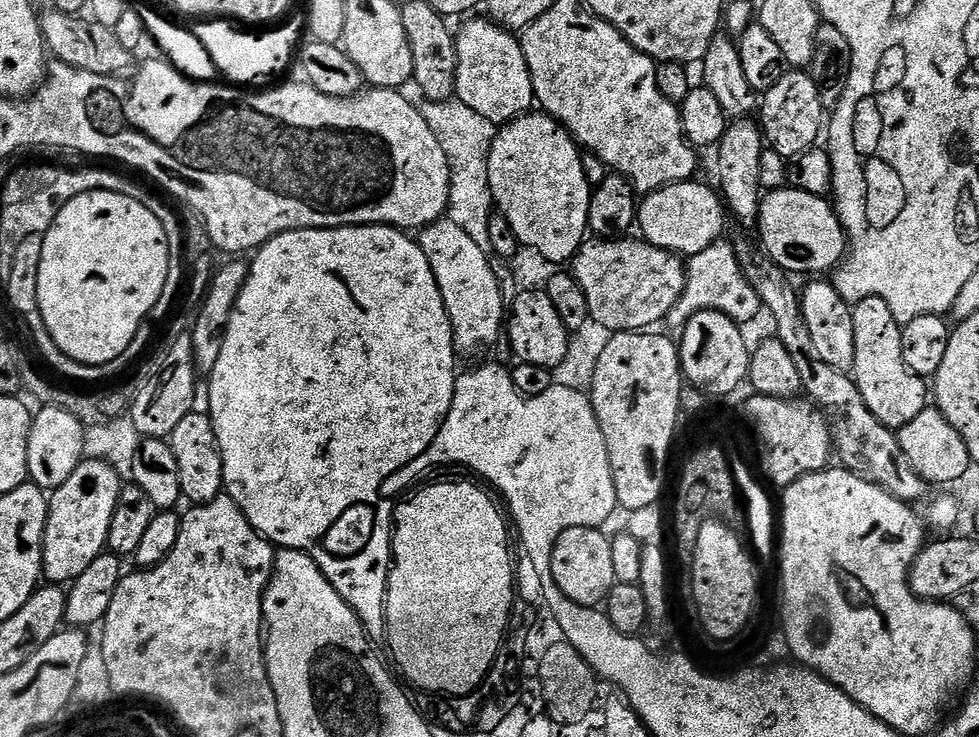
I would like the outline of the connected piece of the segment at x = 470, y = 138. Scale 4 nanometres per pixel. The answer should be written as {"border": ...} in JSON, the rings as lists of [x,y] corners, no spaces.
{"border":[[[430,98],[424,100],[418,106],[420,113],[438,138],[451,168],[451,196],[448,199],[447,215],[459,224],[480,248],[489,251],[490,218],[496,210],[489,184],[489,152],[493,148],[497,125],[460,101],[434,101]]]}

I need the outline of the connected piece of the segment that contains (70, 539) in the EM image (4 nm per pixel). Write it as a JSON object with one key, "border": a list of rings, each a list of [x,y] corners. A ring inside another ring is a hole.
{"border":[[[104,458],[81,460],[74,474],[51,493],[44,531],[44,576],[53,584],[71,585],[107,549],[110,518],[114,518],[122,487],[117,465],[107,462]]]}

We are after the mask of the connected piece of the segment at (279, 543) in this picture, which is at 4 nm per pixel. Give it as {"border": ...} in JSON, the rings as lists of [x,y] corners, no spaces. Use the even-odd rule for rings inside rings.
{"border":[[[362,224],[347,228],[299,228],[283,232],[268,240],[255,253],[244,289],[228,319],[222,335],[222,354],[214,362],[214,370],[207,377],[208,405],[216,441],[224,463],[224,487],[256,531],[277,549],[307,552],[326,574],[326,578],[342,594],[342,598],[360,615],[367,629],[382,626],[384,616],[384,583],[393,568],[394,524],[384,524],[376,512],[376,489],[384,488],[388,479],[432,445],[440,427],[450,414],[456,393],[456,358],[458,351],[447,314],[442,290],[419,243],[407,231],[386,224]]]}

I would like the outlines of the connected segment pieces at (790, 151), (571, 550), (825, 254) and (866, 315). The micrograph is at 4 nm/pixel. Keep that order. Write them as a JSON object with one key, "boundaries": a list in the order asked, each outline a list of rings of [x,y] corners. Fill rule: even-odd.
{"boundaries":[[[[806,70],[785,71],[782,79],[763,95],[760,110],[765,141],[785,159],[804,153],[819,143],[826,126],[826,109],[821,100],[819,81]]],[[[571,528],[558,538],[550,558],[550,570],[558,590],[567,600],[587,610],[603,605],[618,583],[613,565],[612,541],[600,528]]],[[[791,186],[769,191],[761,199],[758,235],[763,251],[768,253],[768,257],[779,268],[789,274],[831,273],[840,267],[850,248],[850,241],[835,207],[823,196],[815,196],[806,190],[798,190]]],[[[871,296],[855,301],[854,318],[855,364],[854,379],[870,414],[888,428],[898,430],[906,422],[914,422],[922,410],[930,407],[930,388],[925,377],[914,374],[902,358],[902,325],[894,318],[890,306],[882,298]]]]}

